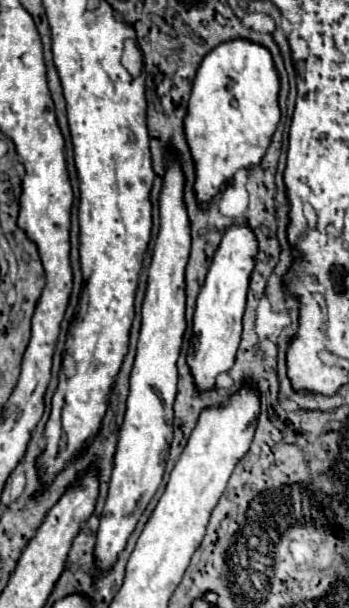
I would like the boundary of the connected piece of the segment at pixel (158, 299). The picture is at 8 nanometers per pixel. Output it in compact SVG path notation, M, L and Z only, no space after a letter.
M173 154L167 156L167 172L159 200L161 228L155 240L153 260L149 268L149 284L141 310L141 334L137 342L137 356L131 370L131 390L127 398L127 412L119 428L115 450L115 464L109 482L109 496L101 514L97 532L95 558L99 568L115 564L117 554L125 548L129 534L145 512L149 500L157 492L165 460L163 450L173 438L173 400L177 392L177 358L185 332L185 264L189 258L189 220L183 206L183 172Z

